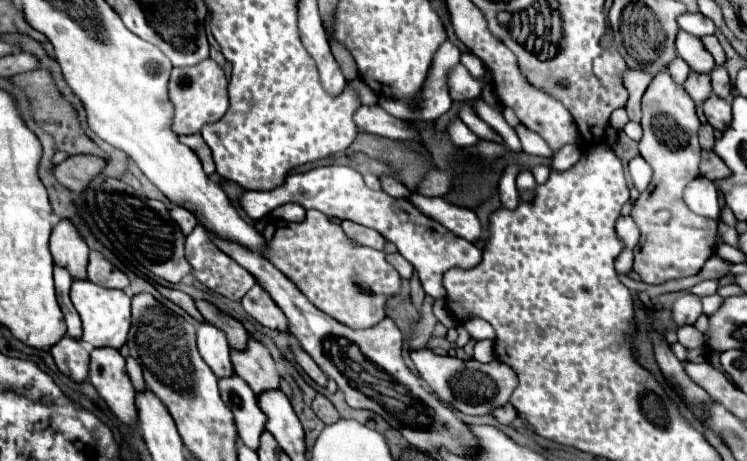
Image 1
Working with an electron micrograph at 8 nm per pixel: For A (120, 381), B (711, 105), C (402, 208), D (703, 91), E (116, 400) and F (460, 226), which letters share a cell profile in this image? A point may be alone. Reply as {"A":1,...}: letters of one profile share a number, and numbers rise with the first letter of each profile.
{"A":1,"B":2,"C":3,"D":4,"E":1,"F":5}

